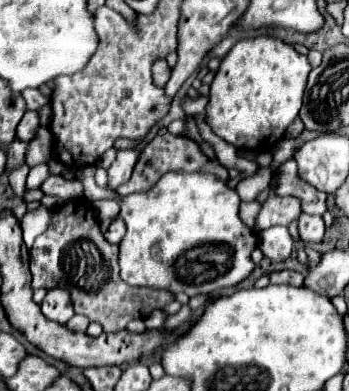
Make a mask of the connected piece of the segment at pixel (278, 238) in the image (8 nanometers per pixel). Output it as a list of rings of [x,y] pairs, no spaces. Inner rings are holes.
[[[270,227],[258,233],[258,247],[272,261],[284,261],[294,251],[294,239],[288,233],[288,227]]]

